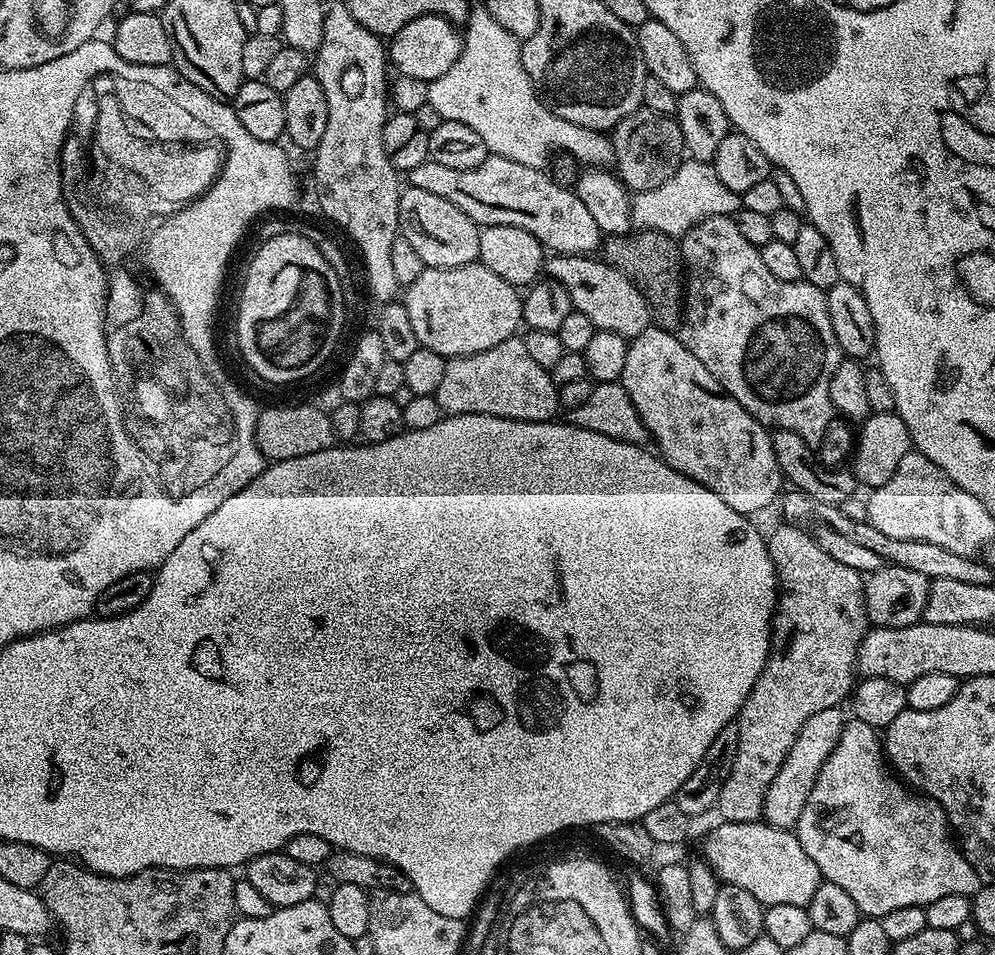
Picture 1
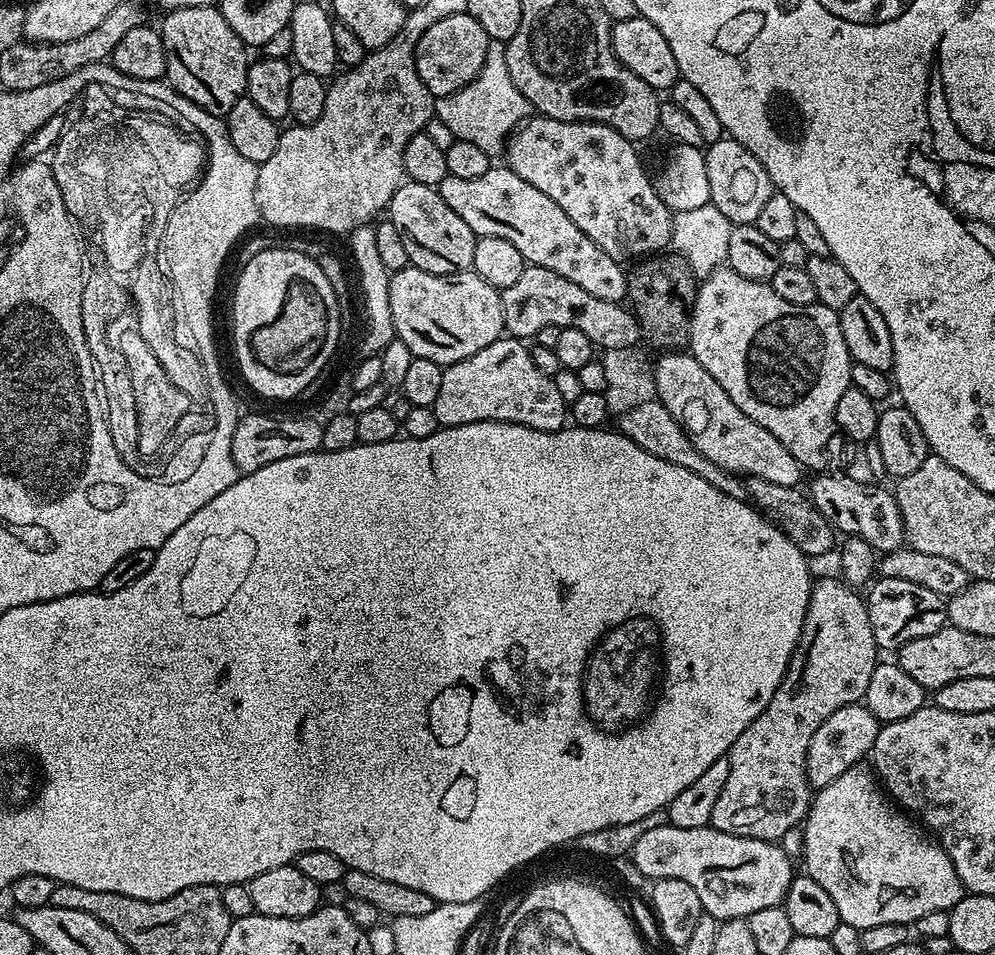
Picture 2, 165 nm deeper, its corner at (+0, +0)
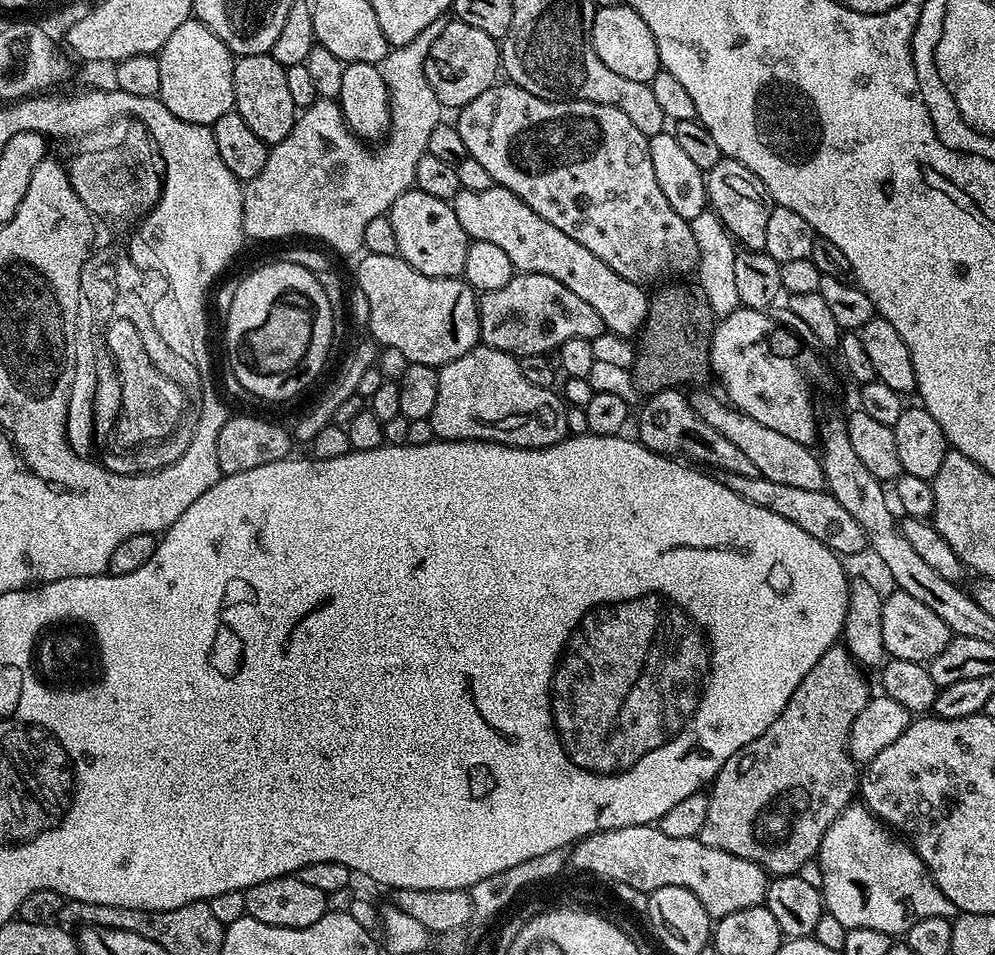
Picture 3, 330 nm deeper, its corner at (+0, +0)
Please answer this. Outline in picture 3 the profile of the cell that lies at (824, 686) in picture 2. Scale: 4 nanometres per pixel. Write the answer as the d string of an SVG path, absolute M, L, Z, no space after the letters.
M843 646L826 650L826 654L814 662L814 670L810 670L798 690L790 694L790 702L786 702L782 714L778 714L754 742L734 753L712 781L707 793L710 811L698 837L703 844L746 858L773 877L797 875L803 869L800 867L819 853L826 830L834 818L853 803L858 792L858 765L848 751L848 735L854 718L862 714L870 699L864 675L865 669Z

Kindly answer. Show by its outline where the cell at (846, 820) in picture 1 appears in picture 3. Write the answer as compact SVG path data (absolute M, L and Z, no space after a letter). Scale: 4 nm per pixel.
M863 803L849 804L838 818L834 818L820 843L819 860L818 884L822 889L824 907L846 929L870 926L870 930L907 934L910 926L922 918L953 915L952 903L942 890L938 890L934 878L911 844Z

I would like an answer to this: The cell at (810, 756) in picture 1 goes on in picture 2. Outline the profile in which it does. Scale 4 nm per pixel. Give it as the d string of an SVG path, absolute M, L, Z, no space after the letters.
M861 702L842 706L842 710L834 710L818 730L814 730L814 738L810 738L810 750L806 750L806 774L813 789L825 788L838 774L846 774L846 770L857 767L860 760L871 753L874 738L878 738L881 722L876 720L866 704Z

